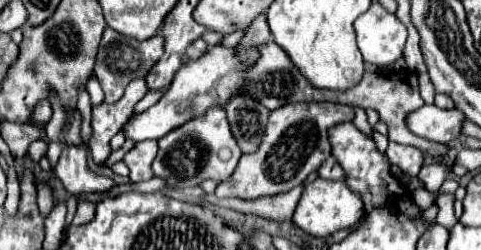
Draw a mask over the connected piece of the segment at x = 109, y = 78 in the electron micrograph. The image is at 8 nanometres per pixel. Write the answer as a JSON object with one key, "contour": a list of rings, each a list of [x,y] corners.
{"contour":[[[107,26],[103,32],[103,38],[101,38],[99,54],[97,54],[97,62],[95,62],[95,74],[103,86],[105,102],[109,102],[109,104],[117,102],[123,96],[123,90],[127,88],[127,84],[135,78],[147,76],[149,68],[161,58],[161,54],[163,54],[163,36],[161,34],[139,42],[139,40],[123,36]]]}

